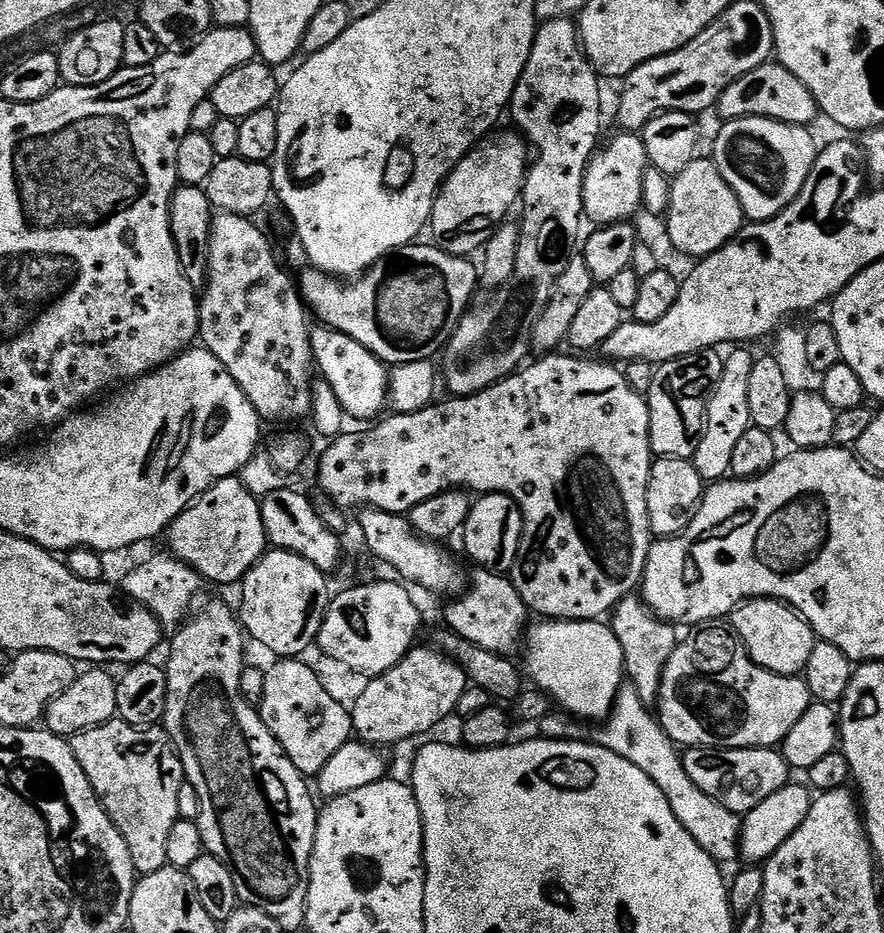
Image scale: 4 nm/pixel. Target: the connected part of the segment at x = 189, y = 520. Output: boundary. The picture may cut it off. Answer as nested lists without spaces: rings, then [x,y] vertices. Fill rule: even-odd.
[[[236,476],[219,480],[181,512],[166,533],[171,555],[200,573],[216,586],[239,584],[251,568],[269,551],[268,535],[262,522],[260,500]]]

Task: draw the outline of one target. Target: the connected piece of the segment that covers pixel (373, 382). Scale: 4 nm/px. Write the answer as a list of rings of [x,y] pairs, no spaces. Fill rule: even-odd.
[[[316,326],[312,328],[312,356],[322,380],[334,390],[338,402],[351,419],[353,416],[356,420],[372,422],[385,411],[383,408],[389,403],[390,372],[384,361],[379,360],[370,350],[366,350],[366,346],[354,342],[354,338],[338,330],[327,326]]]

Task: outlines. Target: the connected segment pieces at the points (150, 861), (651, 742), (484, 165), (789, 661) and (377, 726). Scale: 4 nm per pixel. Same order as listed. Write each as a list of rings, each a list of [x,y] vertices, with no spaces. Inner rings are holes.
[[[113,718],[101,728],[71,737],[74,758],[90,778],[90,786],[122,834],[140,876],[169,867],[166,845],[178,814],[178,790],[186,783],[184,767],[163,727],[135,728]]]
[[[625,683],[620,689],[612,713],[597,728],[600,729],[594,736],[595,743],[626,758],[626,762],[634,762],[634,766],[638,766],[638,770],[642,770],[646,778],[653,780],[658,790],[666,794],[666,802],[670,802],[670,810],[674,810],[674,818],[678,818],[678,822],[686,826],[688,833],[694,837],[694,842],[698,842],[698,846],[702,846],[702,850],[706,850],[710,858],[714,858],[721,866],[727,866],[732,859],[740,856],[741,817],[726,810],[722,802],[714,802],[710,794],[702,794],[702,790],[694,786],[690,774],[686,774],[677,745],[664,733],[664,728],[649,705],[638,698],[638,690],[634,690],[632,684]]]
[[[515,131],[499,132],[467,152],[444,179],[436,195],[430,221],[431,239],[435,247],[452,256],[468,258],[473,255],[471,252],[479,253],[493,232],[509,219],[508,211],[515,204],[517,207],[521,199],[524,177],[530,167],[530,148],[524,137]]]
[[[761,598],[744,601],[732,611],[730,627],[740,637],[752,661],[783,676],[800,676],[806,662],[810,662],[810,650],[814,650],[818,643],[816,633],[804,617],[783,600]]]
[[[432,646],[420,647],[407,652],[398,666],[371,677],[357,694],[356,701],[350,704],[355,739],[373,746],[400,744],[438,727],[448,715],[455,713],[458,698],[470,686],[468,675],[451,656]]]

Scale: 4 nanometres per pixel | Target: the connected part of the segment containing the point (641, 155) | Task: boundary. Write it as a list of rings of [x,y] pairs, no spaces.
[[[628,134],[632,136],[616,136],[608,145],[605,143],[603,147],[599,149],[593,155],[592,159],[588,161],[588,170],[584,173],[584,189],[582,190],[582,202],[584,203],[584,215],[583,219],[592,223],[592,226],[603,226],[605,224],[623,224],[633,219],[632,215],[637,211],[638,213],[642,208],[642,178],[644,177],[645,168],[649,167],[649,160],[647,158],[646,146],[643,144],[641,137],[636,134]]]

